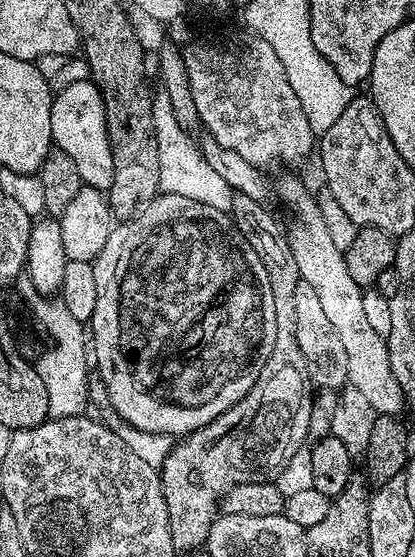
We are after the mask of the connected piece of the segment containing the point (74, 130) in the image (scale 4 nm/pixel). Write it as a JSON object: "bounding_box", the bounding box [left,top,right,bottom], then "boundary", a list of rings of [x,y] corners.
{"bounding_box":[50,80,114,191],"boundary":[[[82,80],[59,90],[51,105],[50,127],[53,144],[63,150],[78,168],[81,182],[92,189],[106,191],[114,179],[114,159],[103,97],[92,80]]]}

